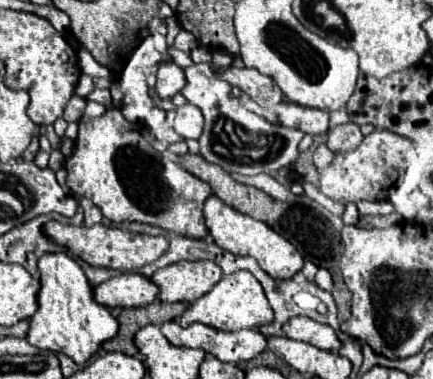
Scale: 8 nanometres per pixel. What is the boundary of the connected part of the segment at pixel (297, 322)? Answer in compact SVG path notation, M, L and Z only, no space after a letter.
M296 316L284 324L284 332L292 340L308 342L320 350L338 350L342 342L328 324L320 324L306 316Z

